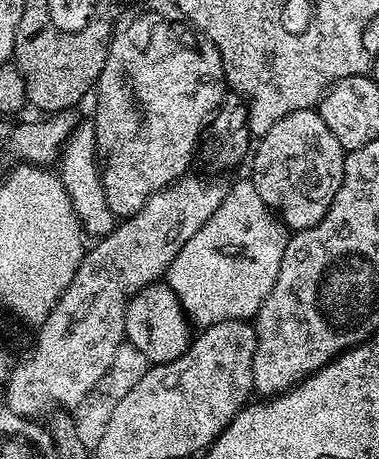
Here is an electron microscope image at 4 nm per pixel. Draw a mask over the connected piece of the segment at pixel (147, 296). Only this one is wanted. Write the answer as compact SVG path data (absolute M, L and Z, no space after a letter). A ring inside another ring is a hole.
M167 281L152 282L128 301L124 337L129 347L132 345L142 357L149 358L147 361L152 364L178 360L178 356L188 351L194 330L178 296L174 296Z

